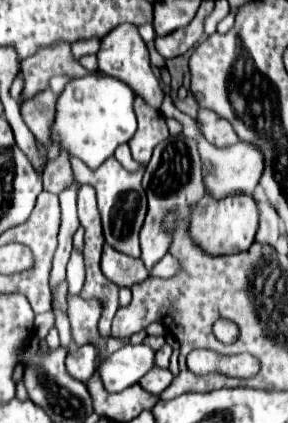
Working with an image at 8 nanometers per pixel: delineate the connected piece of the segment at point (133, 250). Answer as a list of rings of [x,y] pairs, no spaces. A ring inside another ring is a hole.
[[[71,158],[71,166],[75,172],[77,184],[87,182],[89,186],[93,186],[97,190],[97,206],[99,206],[99,214],[101,214],[101,222],[103,222],[103,236],[105,236],[107,244],[127,256],[139,258],[139,254],[141,254],[139,252],[139,230],[141,230],[145,212],[147,212],[147,196],[141,186],[145,166],[141,166],[135,172],[129,172],[117,162],[117,158],[107,158],[97,170],[87,168],[77,158]]]

